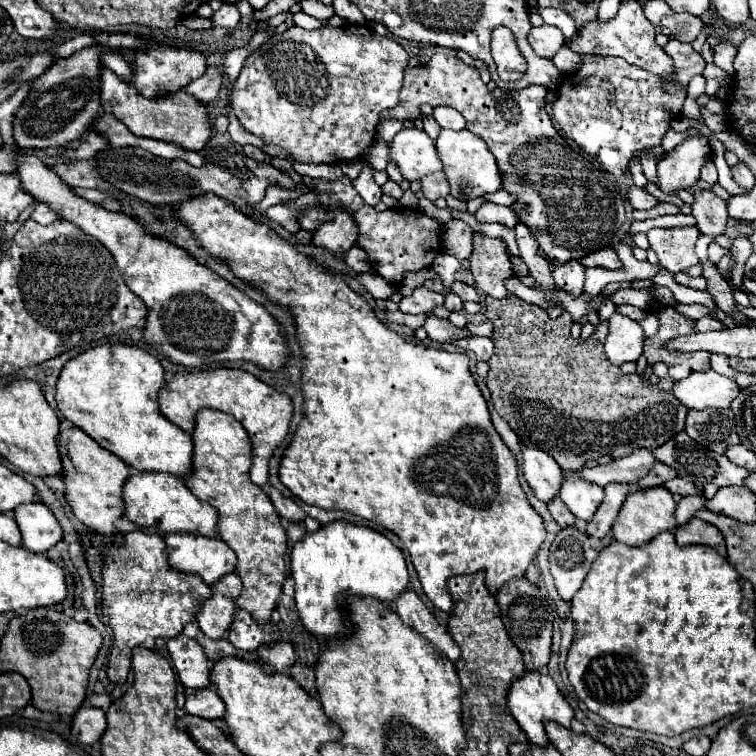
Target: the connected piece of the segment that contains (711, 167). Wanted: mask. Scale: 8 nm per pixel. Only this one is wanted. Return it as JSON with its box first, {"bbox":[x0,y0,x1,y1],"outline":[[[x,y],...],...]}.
{"bbox":[701,158,717,184],"outline":[[[707,158],[707,162],[705,162],[705,166],[701,170],[701,178],[705,182],[709,182],[709,184],[715,184],[717,182],[717,168],[715,168],[715,164],[713,164],[711,158]]]}

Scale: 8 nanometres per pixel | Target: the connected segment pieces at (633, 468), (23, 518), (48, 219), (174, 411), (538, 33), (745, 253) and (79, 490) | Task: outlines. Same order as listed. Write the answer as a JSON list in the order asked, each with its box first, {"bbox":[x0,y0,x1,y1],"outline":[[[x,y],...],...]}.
[{"bbox":[575,450,655,486],"outline":[[[637,450],[621,460],[613,460],[605,466],[583,466],[579,470],[575,470],[575,474],[579,474],[583,480],[587,482],[595,482],[599,486],[605,486],[609,482],[637,482],[639,478],[643,478],[651,466],[655,462],[655,456],[649,450]]]},{"bbox":[15,502,63,554],"outline":[[[31,502],[15,508],[15,520],[21,528],[23,546],[31,552],[45,554],[53,548],[61,538],[63,530],[59,520],[43,502]]]},{"bbox":[31,204,59,224],"outline":[[[37,204],[35,210],[33,210],[33,214],[31,214],[31,218],[33,218],[35,222],[39,222],[39,224],[51,224],[51,222],[55,222],[59,216],[57,216],[53,210],[49,210],[47,204]]]},{"bbox":[159,368,293,486],"outline":[[[235,368],[175,374],[159,392],[159,408],[165,418],[169,418],[175,426],[183,428],[189,434],[193,432],[197,412],[203,408],[213,408],[213,410],[233,414],[243,424],[243,428],[247,430],[251,438],[251,444],[253,444],[251,480],[257,486],[267,484],[269,460],[273,458],[273,452],[279,448],[285,436],[289,434],[289,424],[293,418],[293,402],[289,396],[263,384],[253,374],[245,370],[235,370]]]},{"bbox":[529,24,565,58],"outline":[[[543,24],[543,26],[535,26],[529,32],[529,44],[543,58],[553,58],[557,54],[557,50],[563,46],[563,42],[565,42],[565,38],[563,38],[561,30],[555,26]]]},{"bbox":[731,236,753,288],"outline":[[[737,236],[733,240],[733,252],[731,256],[735,258],[735,270],[731,272],[731,280],[737,284],[737,288],[743,288],[743,270],[745,270],[745,262],[747,258],[753,254],[753,244],[749,242],[747,236]]]},{"bbox":[59,426,131,536],"outline":[[[71,426],[59,434],[59,452],[63,458],[65,498],[71,504],[73,514],[91,530],[105,536],[115,536],[115,522],[125,514],[123,486],[131,476],[131,468],[77,426]]]}]

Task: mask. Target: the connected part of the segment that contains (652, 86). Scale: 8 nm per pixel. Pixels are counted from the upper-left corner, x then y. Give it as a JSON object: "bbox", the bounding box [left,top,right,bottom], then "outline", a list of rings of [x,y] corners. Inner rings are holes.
{"bbox":[551,38,707,176],"outline":[[[671,38],[663,50],[673,58],[675,74],[671,76],[683,78],[683,84],[659,78],[617,56],[583,54],[579,70],[563,78],[557,100],[551,104],[553,118],[561,130],[613,176],[621,176],[627,170],[629,160],[637,150],[661,144],[669,130],[669,122],[681,112],[689,80],[705,70],[707,62],[691,48],[691,44]]]}

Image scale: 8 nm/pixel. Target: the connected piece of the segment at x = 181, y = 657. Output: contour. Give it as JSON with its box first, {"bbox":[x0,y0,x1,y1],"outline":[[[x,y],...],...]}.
{"bbox":[167,634,211,688],"outline":[[[179,634],[167,642],[167,650],[183,686],[207,688],[211,684],[211,662],[197,640]]]}

